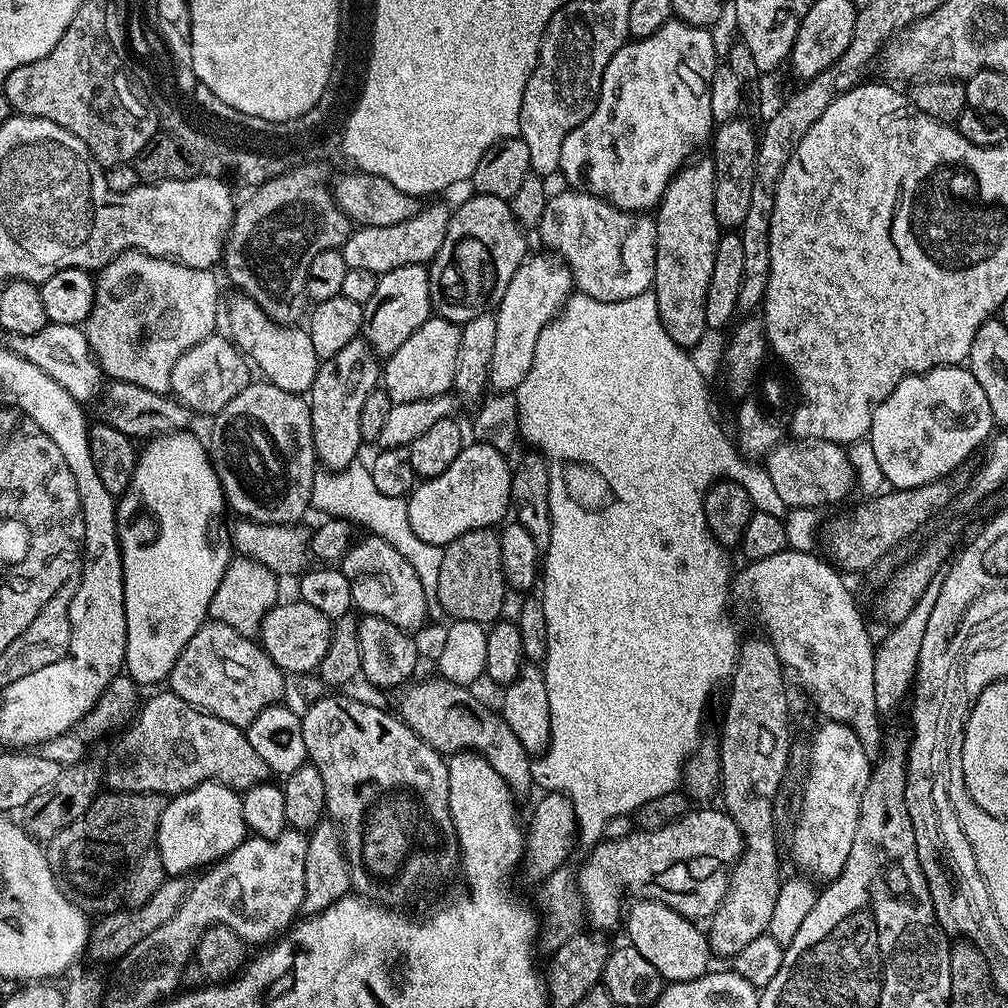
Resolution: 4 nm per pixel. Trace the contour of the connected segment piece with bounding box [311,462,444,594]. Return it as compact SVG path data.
M357 462L350 464L339 470L318 470L314 474L312 483L312 503L313 509L324 512L320 514L342 514L343 519L353 525L368 528L373 536L381 536L410 566L414 566L414 574L422 582L422 586L430 594L435 594L438 590L438 574L442 571L443 547L431 545L424 542L414 534L410 526L410 517L407 513L408 501L402 496L391 496L381 494L378 486L374 486L371 467L367 463Z

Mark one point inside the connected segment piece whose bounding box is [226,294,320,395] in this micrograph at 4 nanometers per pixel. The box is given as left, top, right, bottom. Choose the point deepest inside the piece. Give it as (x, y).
(284, 354)

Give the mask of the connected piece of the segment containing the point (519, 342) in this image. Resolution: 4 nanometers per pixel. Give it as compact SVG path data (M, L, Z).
M532 254L525 259L514 278L510 278L510 286L506 286L506 294L502 294L500 307L494 312L496 337L488 379L491 387L500 394L511 393L522 382L522 378L530 374L530 366L534 362L534 346L538 346L542 330L560 314L564 303L574 292L572 271L567 264L555 254L544 255L548 256Z

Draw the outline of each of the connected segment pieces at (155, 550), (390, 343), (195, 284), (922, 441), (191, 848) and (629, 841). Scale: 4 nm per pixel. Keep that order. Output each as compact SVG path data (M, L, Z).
M191 431L171 432L168 436L153 436L148 444L139 449L136 457L136 469L130 478L125 492L118 497L116 504L116 530L120 537L120 561L124 571L124 613L126 614L126 654L124 655L124 668L127 675L131 676L137 685L160 684L163 685L169 674L174 670L174 662L178 662L178 654L194 638L194 634L209 619L208 607L210 598L214 598L214 590L218 590L218 582L222 582L222 574L226 574L229 564L234 559L233 549L229 541L220 533L220 515L226 512L224 491L220 485L220 479L216 468L212 465L212 458L208 454L205 441L191 436Z
M423 264L398 266L398 270L379 273L380 281L374 286L370 302L364 305L362 338L376 351L377 357L387 358L433 315L430 298L428 268Z
M139 250L123 252L106 267L99 269L95 277L96 297L86 321L86 331L92 352L100 361L105 377L167 393L172 387L170 374L174 370L174 362L178 362L180 355L190 350L190 346L217 331L216 315L219 312L221 315L222 302L220 306L220 288L212 275L207 268L188 268L175 260L148 256Z
M945 366L906 375L902 382L898 382L898 386L894 386L887 398L872 411L870 443L874 446L874 458L878 458L878 466L885 481L892 488L917 488L951 477L965 463L964 459L976 447L979 449L993 432L990 402L986 402L986 394L982 394L980 383L973 378L967 367Z
M207 780L205 784L199 784L189 792L181 792L165 803L154 848L159 852L168 876L184 876L195 868L207 869L217 860L229 856L246 839L249 831L240 798L241 793L237 789Z
M700 806L697 810L689 810L682 818L670 822L670 826L662 826L658 830L632 830L629 836L621 840L605 838L587 853L588 861L580 868L580 877L575 877L574 884L579 895L586 901L586 920L596 930L612 928L622 920L622 904L624 887L628 887L633 897L641 900L656 900L659 904L670 906L678 914L693 922L707 921L712 913L720 907L724 895L728 892L730 877L735 869L736 861L744 852L745 833L730 818L727 812L719 807Z

